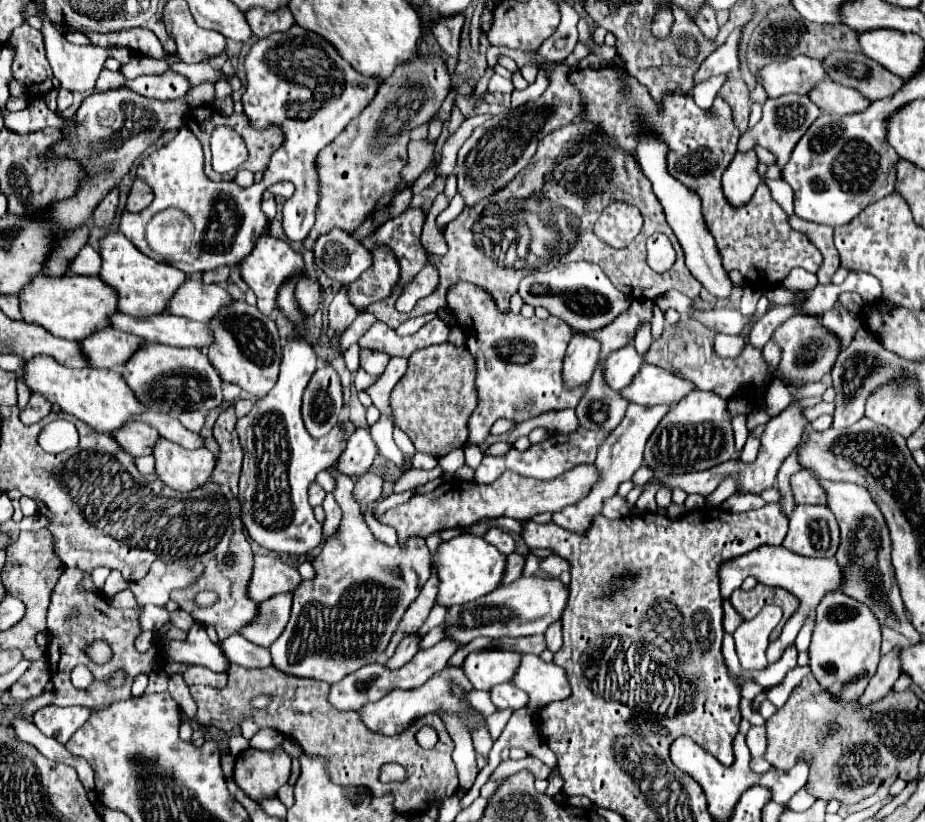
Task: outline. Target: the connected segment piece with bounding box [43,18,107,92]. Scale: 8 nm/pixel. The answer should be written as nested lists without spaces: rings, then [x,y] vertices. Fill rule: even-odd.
[[[43,18],[43,36],[45,36],[45,52],[49,66],[53,70],[53,76],[61,82],[63,88],[71,92],[93,92],[95,82],[99,78],[99,72],[103,68],[103,62],[107,60],[107,48],[101,46],[75,46],[71,44],[59,30],[55,30],[49,22],[49,18]]]

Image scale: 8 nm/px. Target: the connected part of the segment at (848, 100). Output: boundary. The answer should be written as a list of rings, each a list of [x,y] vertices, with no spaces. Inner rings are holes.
[[[833,80],[819,82],[819,86],[815,86],[815,92],[811,92],[809,98],[823,112],[839,114],[839,116],[863,112],[871,104],[867,98],[863,98],[863,94],[859,90],[847,88],[839,82],[833,82]]]

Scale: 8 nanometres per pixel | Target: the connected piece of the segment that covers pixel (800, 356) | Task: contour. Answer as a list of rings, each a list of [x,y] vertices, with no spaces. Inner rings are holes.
[[[791,316],[783,326],[779,326],[773,334],[773,340],[781,346],[781,362],[779,362],[779,372],[777,378],[781,380],[783,386],[791,390],[791,386],[801,386],[807,382],[819,382],[825,374],[831,372],[837,356],[839,356],[839,338],[831,334],[827,328],[823,328],[819,318],[811,316]],[[799,382],[799,384],[795,384]]]

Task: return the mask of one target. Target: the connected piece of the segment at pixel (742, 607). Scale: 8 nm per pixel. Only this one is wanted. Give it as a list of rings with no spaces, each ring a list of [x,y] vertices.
[[[757,584],[757,586],[755,586],[753,590],[749,590],[749,592],[739,588],[739,590],[735,590],[735,592],[731,594],[729,600],[731,600],[733,608],[735,608],[745,620],[755,618],[765,604],[775,604],[775,606],[779,606],[779,608],[783,610],[783,618],[781,618],[781,622],[775,626],[775,630],[771,632],[771,640],[777,640],[777,638],[779,638],[783,624],[785,624],[785,622],[789,620],[789,616],[799,608],[799,600],[797,600],[791,592],[787,592],[787,590],[783,590],[783,588],[763,586],[763,584]]]

